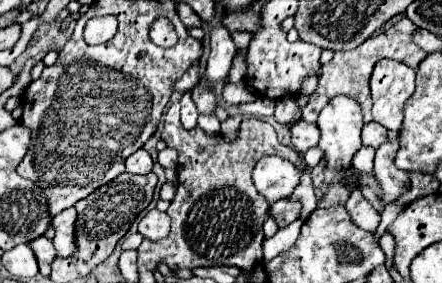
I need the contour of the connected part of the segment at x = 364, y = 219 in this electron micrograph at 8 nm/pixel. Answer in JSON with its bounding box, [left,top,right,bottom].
[345,189,381,231]

